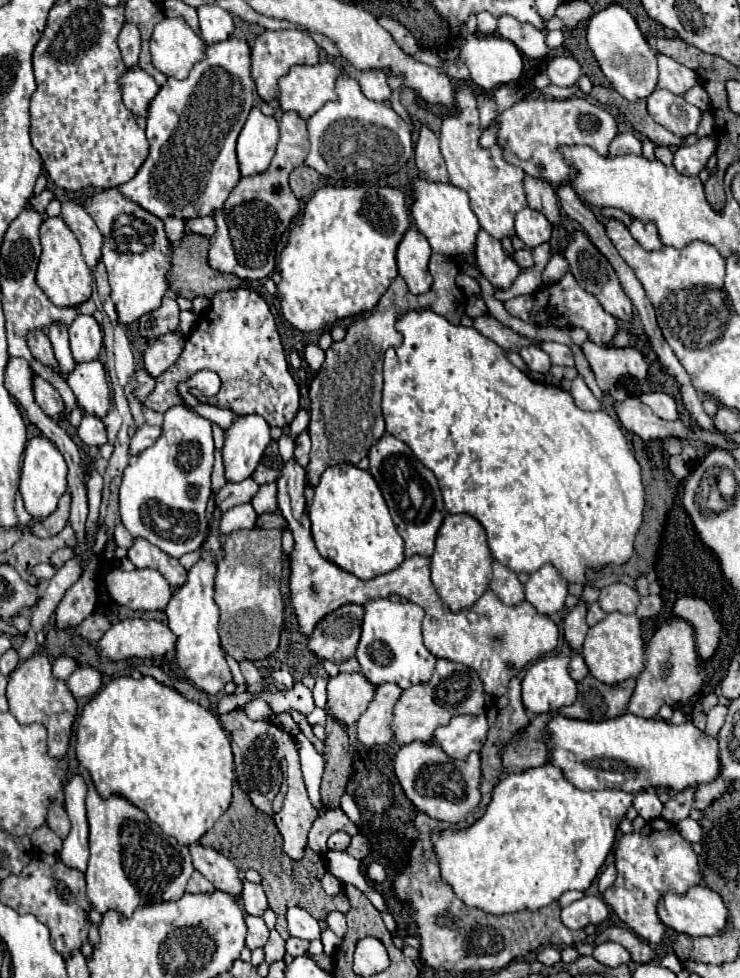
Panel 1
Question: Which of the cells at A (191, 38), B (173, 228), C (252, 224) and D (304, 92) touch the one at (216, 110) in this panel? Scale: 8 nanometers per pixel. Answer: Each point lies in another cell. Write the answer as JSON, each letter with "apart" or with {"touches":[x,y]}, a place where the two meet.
{"A":{"touches":[191,68]},"B":{"touches":[174,215]},"C":{"touches":[227,197]},"D":"apart"}

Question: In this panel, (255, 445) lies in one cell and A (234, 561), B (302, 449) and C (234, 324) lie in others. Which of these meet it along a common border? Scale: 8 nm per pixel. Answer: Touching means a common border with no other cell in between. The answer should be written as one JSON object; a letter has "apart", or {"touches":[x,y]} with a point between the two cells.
{"A":"apart","B":"apart","C":{"touches":[257,415]}}

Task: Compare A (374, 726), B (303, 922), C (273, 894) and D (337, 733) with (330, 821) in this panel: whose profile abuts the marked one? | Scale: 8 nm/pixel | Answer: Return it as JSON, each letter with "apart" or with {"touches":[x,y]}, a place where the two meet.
{"A":"apart","B":"apart","C":{"touches":[315,852]},"D":{"touches":[330,807]}}

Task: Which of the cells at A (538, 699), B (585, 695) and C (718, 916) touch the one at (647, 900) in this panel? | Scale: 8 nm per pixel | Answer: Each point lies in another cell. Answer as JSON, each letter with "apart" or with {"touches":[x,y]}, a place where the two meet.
{"A":"apart","B":"apart","C":{"touches":[673,893]}}

